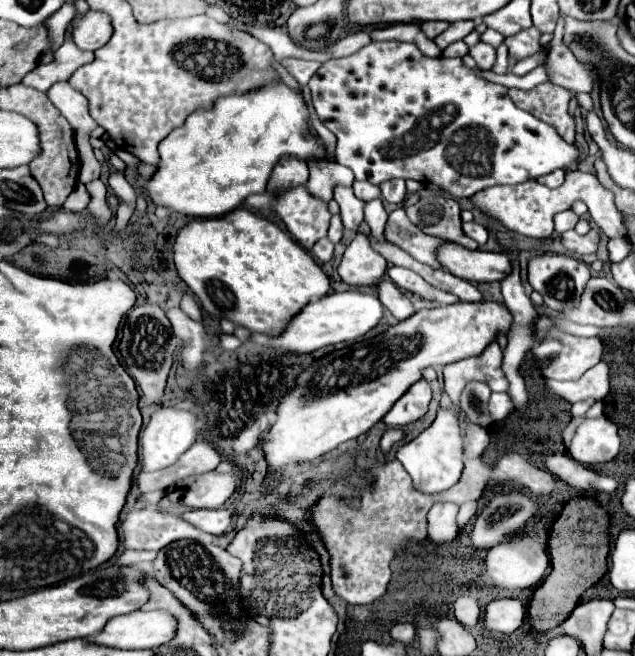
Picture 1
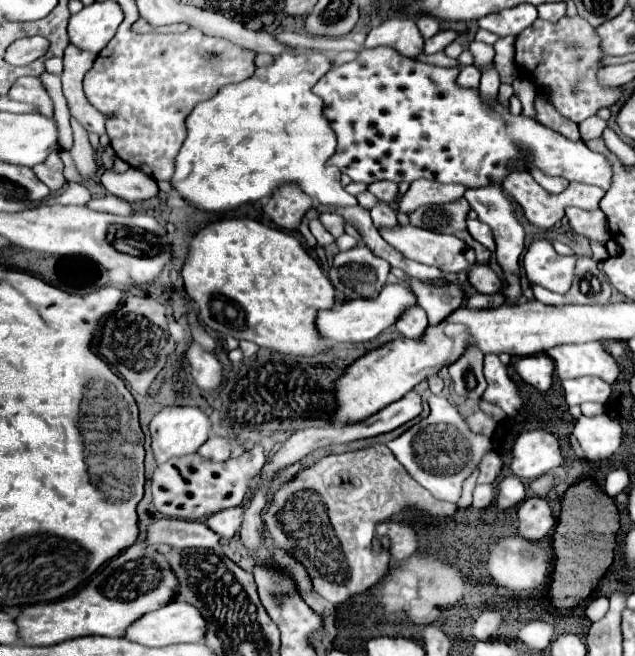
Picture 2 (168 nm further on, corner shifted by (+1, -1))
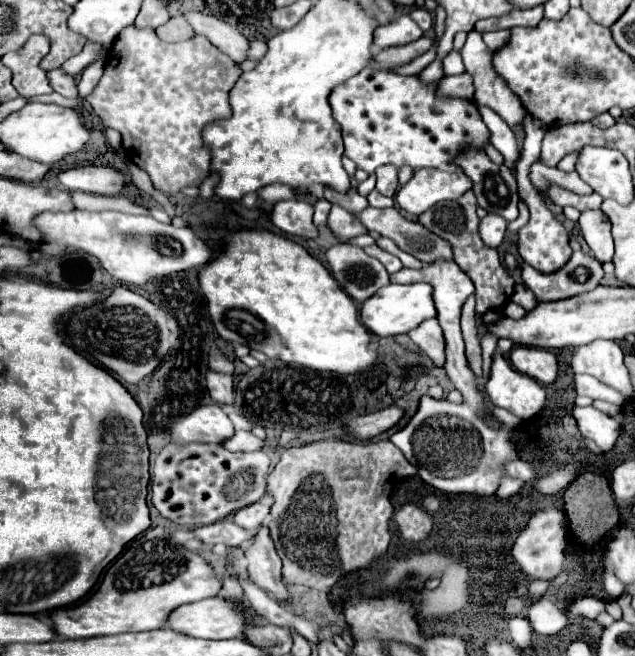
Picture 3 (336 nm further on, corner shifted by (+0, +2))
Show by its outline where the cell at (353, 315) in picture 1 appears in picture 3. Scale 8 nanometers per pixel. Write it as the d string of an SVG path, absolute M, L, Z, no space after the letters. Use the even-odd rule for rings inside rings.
M424 282L418 284L388 284L382 290L378 290L372 298L362 302L360 306L362 324L376 336L396 336L406 334L426 318L434 318L434 302L432 302L432 290Z

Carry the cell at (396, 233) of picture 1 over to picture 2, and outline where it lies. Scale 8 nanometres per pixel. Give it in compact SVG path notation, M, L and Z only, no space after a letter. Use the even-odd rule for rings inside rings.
M377 201L377 205L371 209L371 219L373 219L375 227L395 227L397 225L395 211L385 201Z

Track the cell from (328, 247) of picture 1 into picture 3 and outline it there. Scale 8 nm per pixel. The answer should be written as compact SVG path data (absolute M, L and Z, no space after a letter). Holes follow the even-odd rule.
M318 200L314 204L314 224L320 228L320 226L326 226L326 218L328 218L328 212L330 212L330 202L326 200Z

